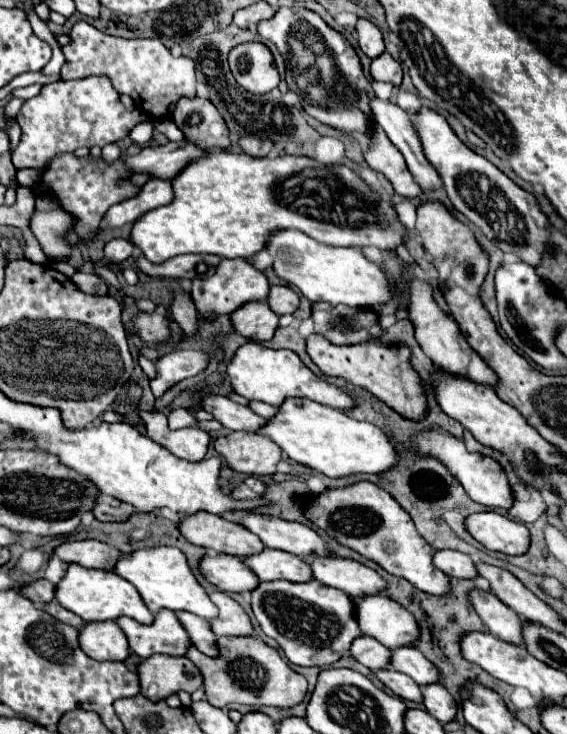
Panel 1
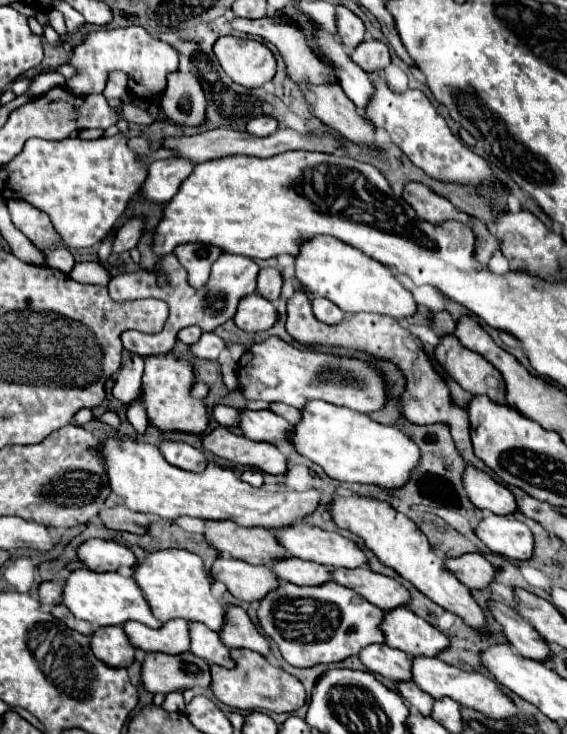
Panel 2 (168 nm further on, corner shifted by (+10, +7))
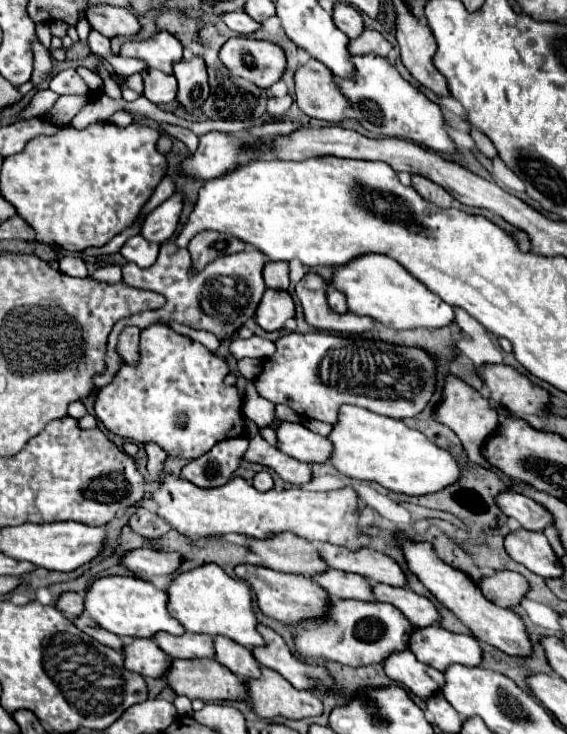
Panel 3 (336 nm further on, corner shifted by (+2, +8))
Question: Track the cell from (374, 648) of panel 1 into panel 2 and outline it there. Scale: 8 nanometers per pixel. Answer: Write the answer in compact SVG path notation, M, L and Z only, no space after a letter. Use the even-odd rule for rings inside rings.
M372 644L366 646L358 658L362 660L362 664L374 672L380 674L392 682L404 682L404 680L412 680L410 678L410 662L412 658L400 650L394 650L386 644Z

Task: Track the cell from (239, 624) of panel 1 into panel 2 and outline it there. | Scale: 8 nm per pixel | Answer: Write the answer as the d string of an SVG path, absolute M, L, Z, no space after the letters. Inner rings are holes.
M228 606L228 622L222 628L220 638L228 648L246 648L262 654L264 658L268 658L270 654L268 640L258 632L248 614L238 606Z

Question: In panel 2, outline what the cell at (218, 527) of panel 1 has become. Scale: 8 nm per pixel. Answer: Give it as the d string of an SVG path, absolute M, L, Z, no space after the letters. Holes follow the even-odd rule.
M208 520L206 540L222 554L252 564L270 564L274 560L290 556L286 548L280 546L274 532L266 528L242 528L234 522Z

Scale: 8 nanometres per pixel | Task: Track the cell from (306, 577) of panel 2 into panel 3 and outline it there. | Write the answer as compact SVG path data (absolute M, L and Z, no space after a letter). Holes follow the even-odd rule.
M326 569L312 577L330 597L336 599L364 599L372 601L370 595L370 581L356 573L346 573L338 569Z

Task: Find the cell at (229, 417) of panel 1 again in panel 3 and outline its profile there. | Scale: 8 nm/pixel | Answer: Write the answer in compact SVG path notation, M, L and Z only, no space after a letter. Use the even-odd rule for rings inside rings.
M280 421L276 425L276 443L282 453L306 463L326 463L332 449L326 437L292 421Z

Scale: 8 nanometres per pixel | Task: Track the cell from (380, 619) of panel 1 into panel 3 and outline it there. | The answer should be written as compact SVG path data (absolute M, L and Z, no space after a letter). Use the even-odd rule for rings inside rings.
M440 625L416 627L410 633L408 649L418 661L442 671L446 665L460 663L476 667L482 657L482 649L472 635L458 635L442 629Z

